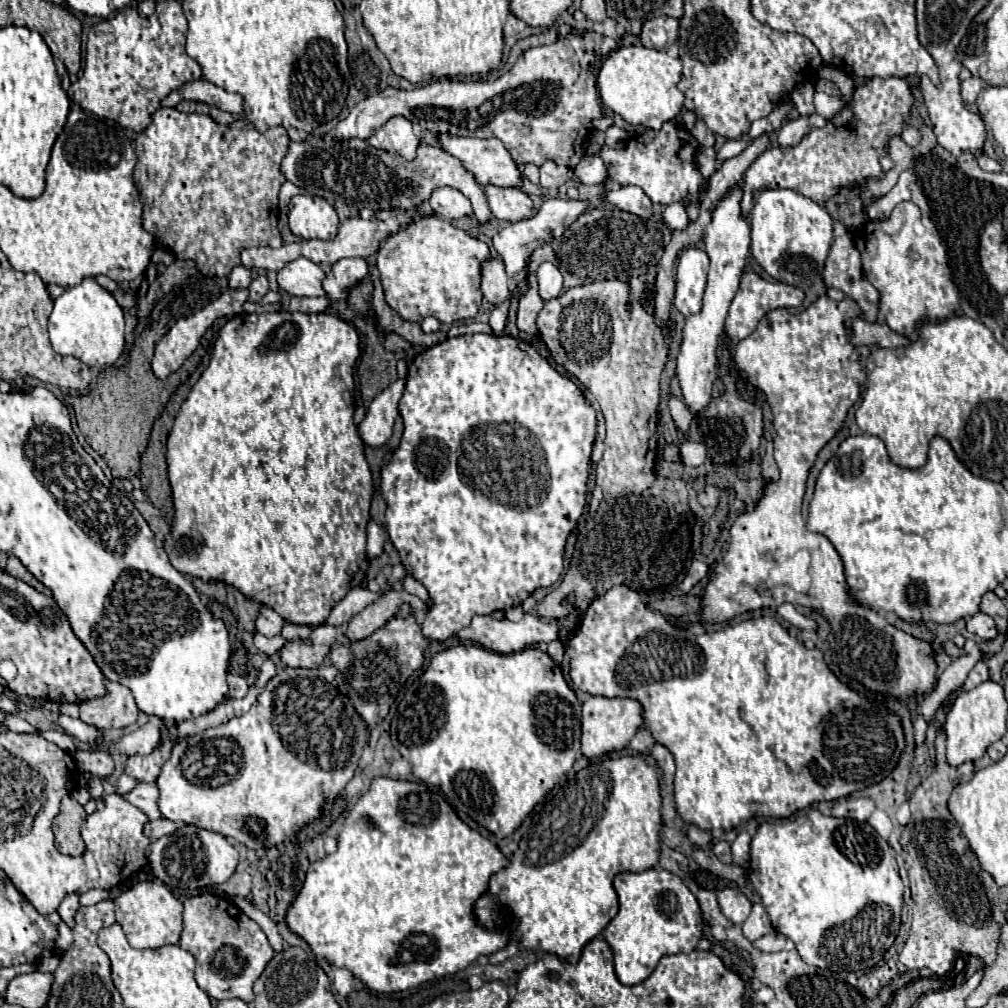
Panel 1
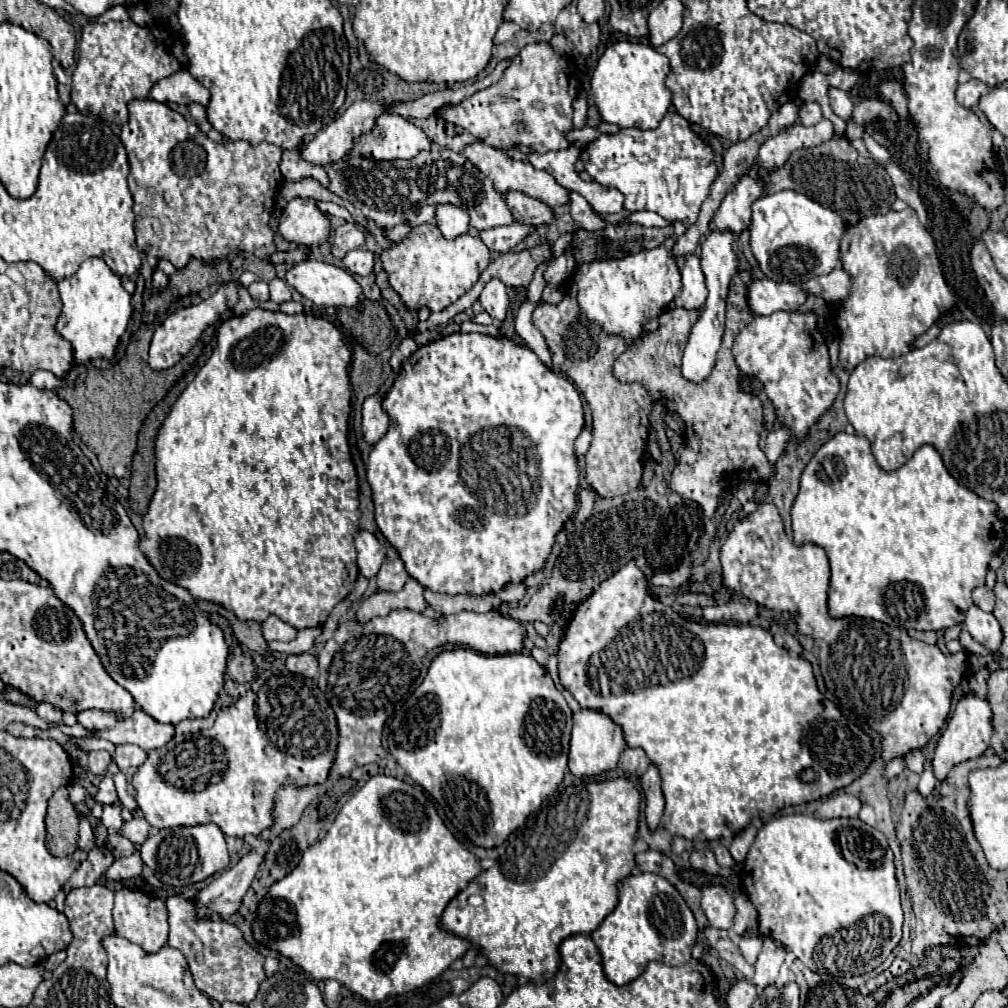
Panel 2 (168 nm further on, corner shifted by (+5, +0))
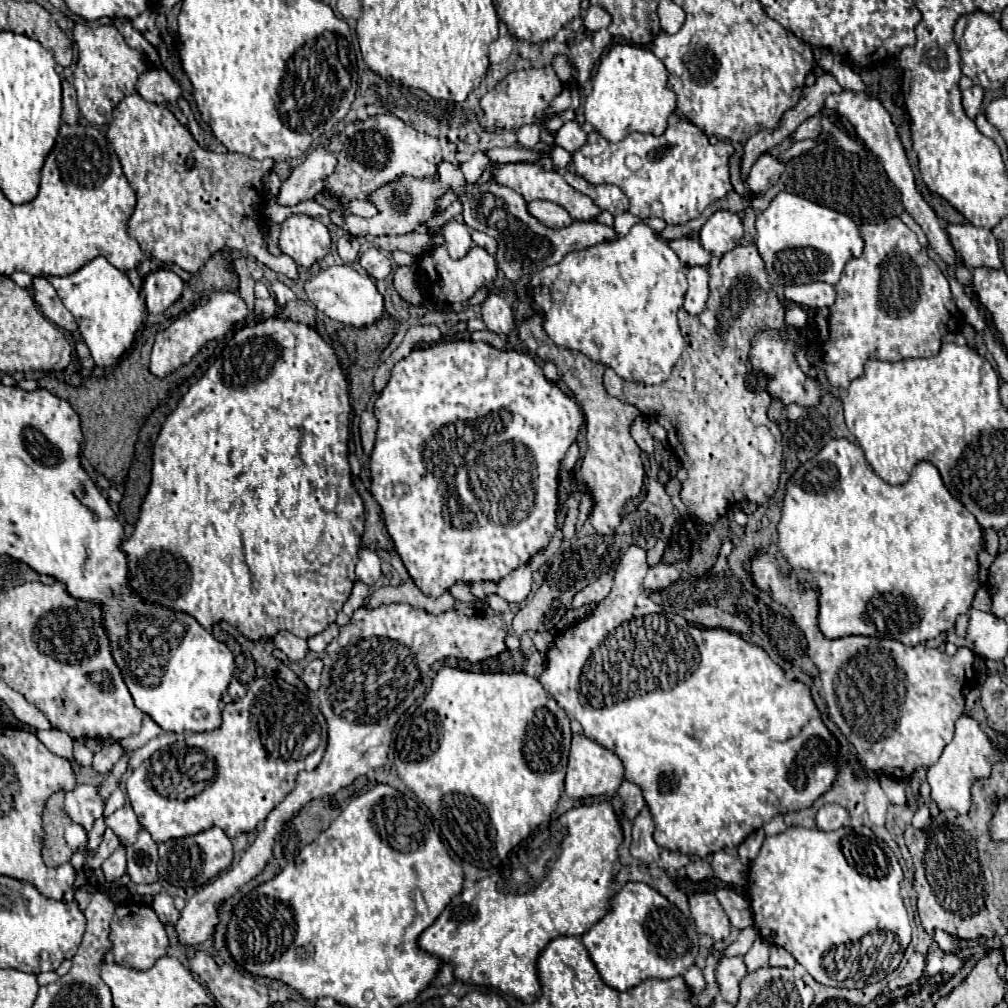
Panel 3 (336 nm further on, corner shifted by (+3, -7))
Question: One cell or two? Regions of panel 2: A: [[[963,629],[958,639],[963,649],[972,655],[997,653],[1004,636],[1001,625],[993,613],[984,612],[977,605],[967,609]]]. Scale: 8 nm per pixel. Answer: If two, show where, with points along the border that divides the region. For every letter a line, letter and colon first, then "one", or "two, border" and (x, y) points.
A: two, border (963, 629), (977, 641), (990, 651)

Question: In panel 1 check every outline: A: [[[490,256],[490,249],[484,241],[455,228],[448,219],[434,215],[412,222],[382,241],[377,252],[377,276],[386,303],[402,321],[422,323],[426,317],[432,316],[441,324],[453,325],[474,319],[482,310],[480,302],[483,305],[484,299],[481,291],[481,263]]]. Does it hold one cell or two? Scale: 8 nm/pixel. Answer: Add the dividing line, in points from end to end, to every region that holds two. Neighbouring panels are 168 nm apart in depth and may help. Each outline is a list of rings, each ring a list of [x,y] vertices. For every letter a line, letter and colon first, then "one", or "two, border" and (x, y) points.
A: one

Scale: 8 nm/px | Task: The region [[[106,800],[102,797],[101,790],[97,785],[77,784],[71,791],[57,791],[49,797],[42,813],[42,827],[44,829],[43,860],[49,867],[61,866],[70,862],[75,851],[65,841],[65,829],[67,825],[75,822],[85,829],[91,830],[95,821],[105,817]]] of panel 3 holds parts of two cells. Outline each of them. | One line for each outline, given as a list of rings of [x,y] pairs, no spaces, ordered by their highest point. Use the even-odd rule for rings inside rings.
[[[77,784],[74,789],[67,791],[64,797],[64,809],[73,822],[83,826],[85,831],[91,830],[95,821],[105,817],[106,800],[102,797],[97,785]]]
[[[57,791],[49,797],[42,813],[44,829],[43,860],[49,867],[61,866],[70,862],[75,851],[65,841],[65,829],[73,820],[64,809],[66,791]]]

